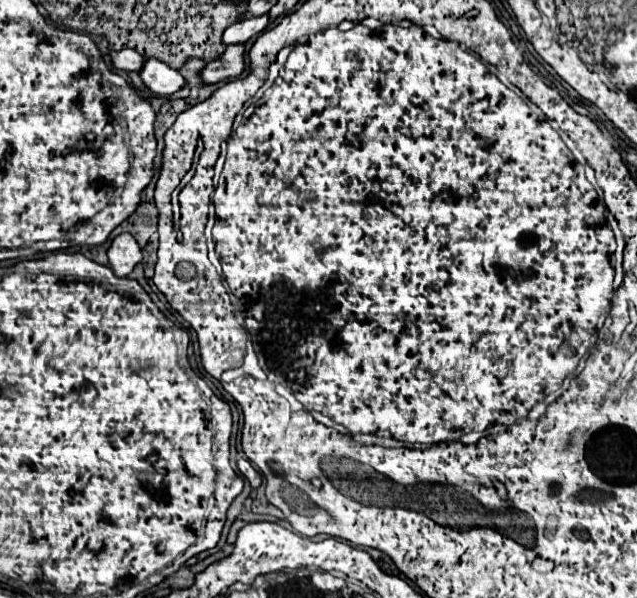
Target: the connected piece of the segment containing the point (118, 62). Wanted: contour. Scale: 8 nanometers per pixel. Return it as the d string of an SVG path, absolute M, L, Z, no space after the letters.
M123 48L123 50L119 50L119 52L115 52L115 50L111 50L109 52L109 56L111 56L111 62L113 62L113 66L115 68L119 68L119 70L139 70L139 64L143 62L143 56L139 54L139 52L135 52L135 50L131 50L131 48Z

